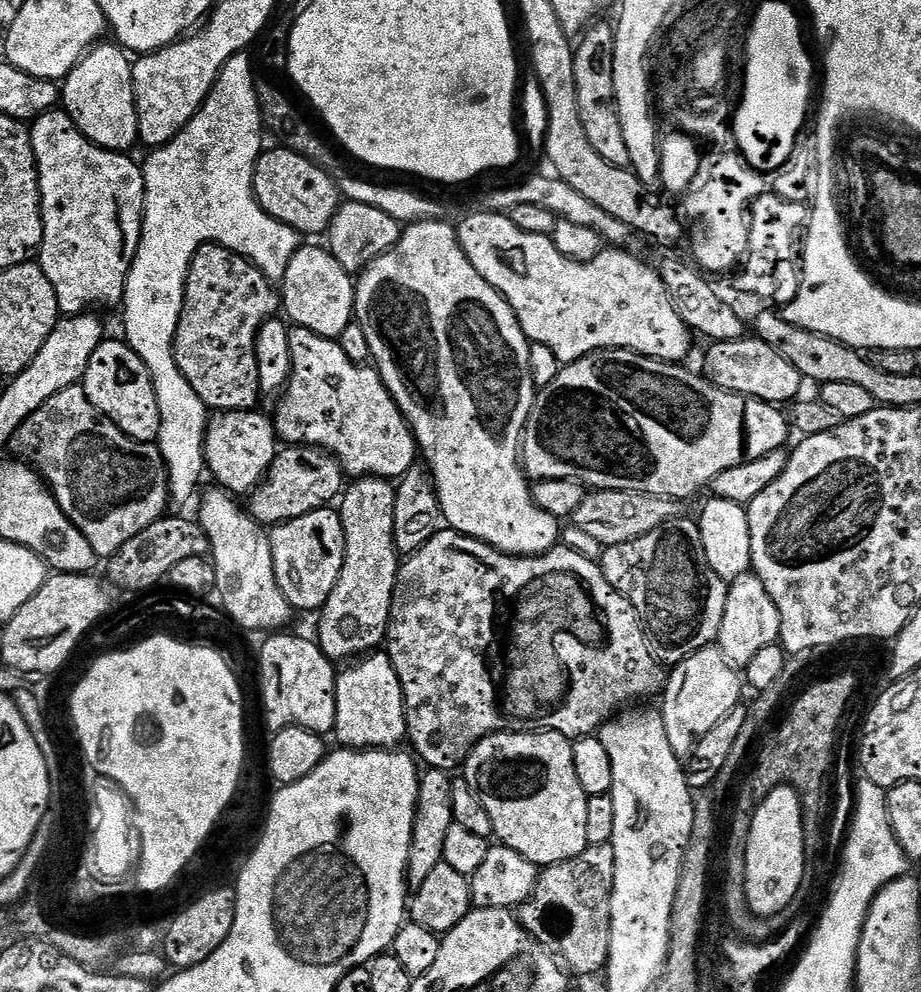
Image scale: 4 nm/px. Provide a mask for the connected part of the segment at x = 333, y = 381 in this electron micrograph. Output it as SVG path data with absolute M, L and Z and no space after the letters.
M289 327L288 337L292 373L288 379L288 387L279 397L280 405L276 408L276 416L274 415L277 437L288 446L308 445L324 449L352 478L399 478L406 475L418 460L416 435L398 410L390 390L386 390L375 367L354 363L335 339L319 336L305 328Z

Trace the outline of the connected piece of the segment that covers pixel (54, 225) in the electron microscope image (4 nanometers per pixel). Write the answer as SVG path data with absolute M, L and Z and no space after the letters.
M53 110L44 112L31 121L30 131L32 133L32 145L34 146L34 158L36 159L36 169L40 179L40 213L44 219L44 237L42 246L38 253L38 263L46 276L54 286L57 294L57 304L64 316L78 316L82 312L89 310L100 310L103 304L119 305L124 298L124 283L128 281L130 266L136 257L136 251L140 245L140 235L142 234L142 222L144 221L144 174L139 163L135 164L131 160L131 155L122 152L111 152L109 148L99 148L92 141L83 136L76 128L74 121L68 117L63 110Z

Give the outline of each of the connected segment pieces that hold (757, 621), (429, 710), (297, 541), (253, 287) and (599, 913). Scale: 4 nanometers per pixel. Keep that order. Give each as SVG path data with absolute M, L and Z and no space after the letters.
M755 574L731 581L718 647L733 666L747 666L758 652L780 639L780 615L774 598Z
M451 530L436 532L434 538L426 542L426 546L422 546L401 563L390 610L386 651L402 686L408 719L407 743L412 743L411 751L429 768L459 769L468 759L472 747L482 738L486 738L491 732L519 732L522 725L532 730L561 732L569 738L591 736L599 733L600 725L608 723L625 706L643 701L640 700L643 696L659 697L668 682L668 672L665 665L656 658L636 607L628 601L627 596L614 590L614 586L606 582L606 574L595 559L591 560L590 557L563 546L551 548L543 556L514 556L497 552L491 544L483 544L472 536L463 536L461 532Z
M329 506L314 510L305 516L288 519L285 524L271 529L274 574L282 594L291 602L293 609L315 613L324 607L330 590L342 574L342 562L346 550L346 538L342 530L339 511Z
M203 244L192 256L172 349L178 370L209 410L246 412L259 405L258 330L282 308L281 297L272 288L273 281L257 264L220 244Z
M589 844L579 860L567 860L561 864L547 865L537 875L536 888L527 902L520 905L518 919L536 941L555 953L573 973L574 971L581 972L584 976L590 975L591 972L603 973L610 954L612 930L610 898L613 890L614 850L611 844Z

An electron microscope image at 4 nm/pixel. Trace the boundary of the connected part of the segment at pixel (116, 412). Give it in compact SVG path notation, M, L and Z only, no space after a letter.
M123 339L100 341L98 350L90 358L90 366L86 366L86 374L82 381L84 393L90 402L118 430L125 432L143 444L150 444L160 439L160 407L154 394L154 382L147 366L138 358L138 354Z

